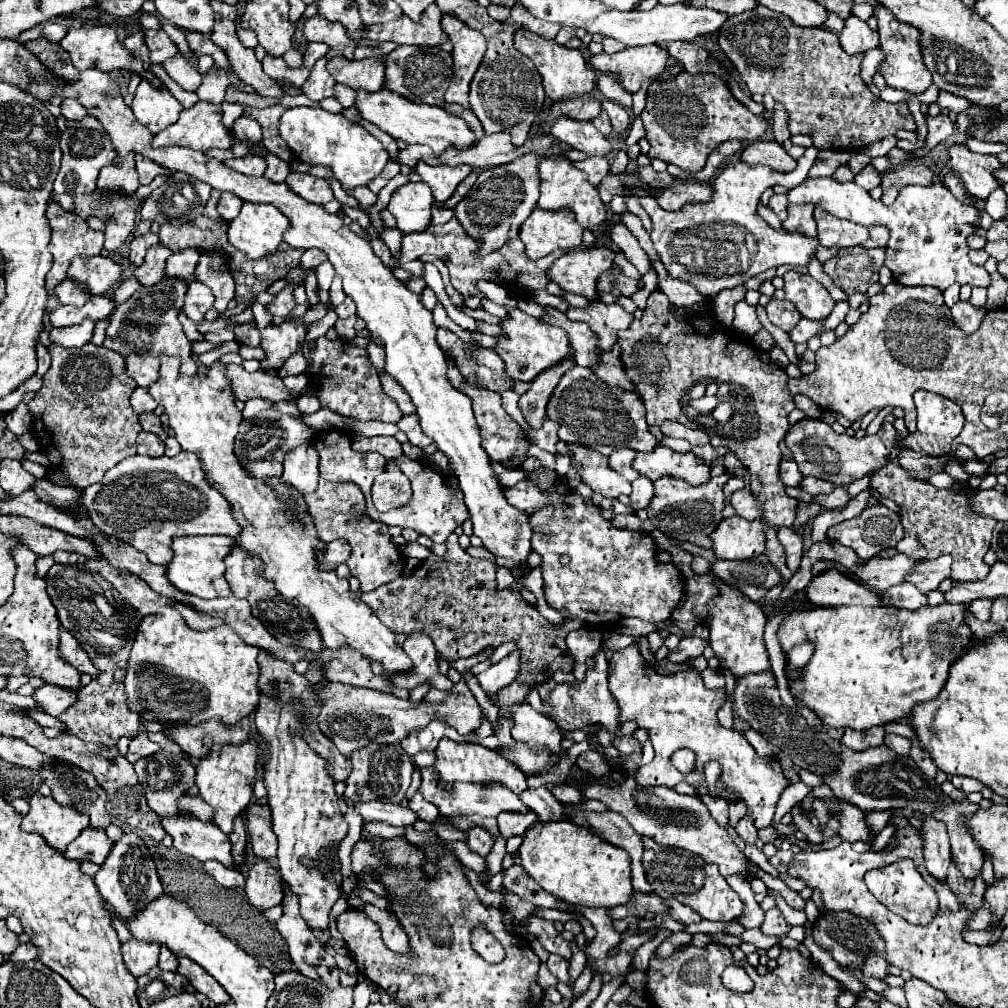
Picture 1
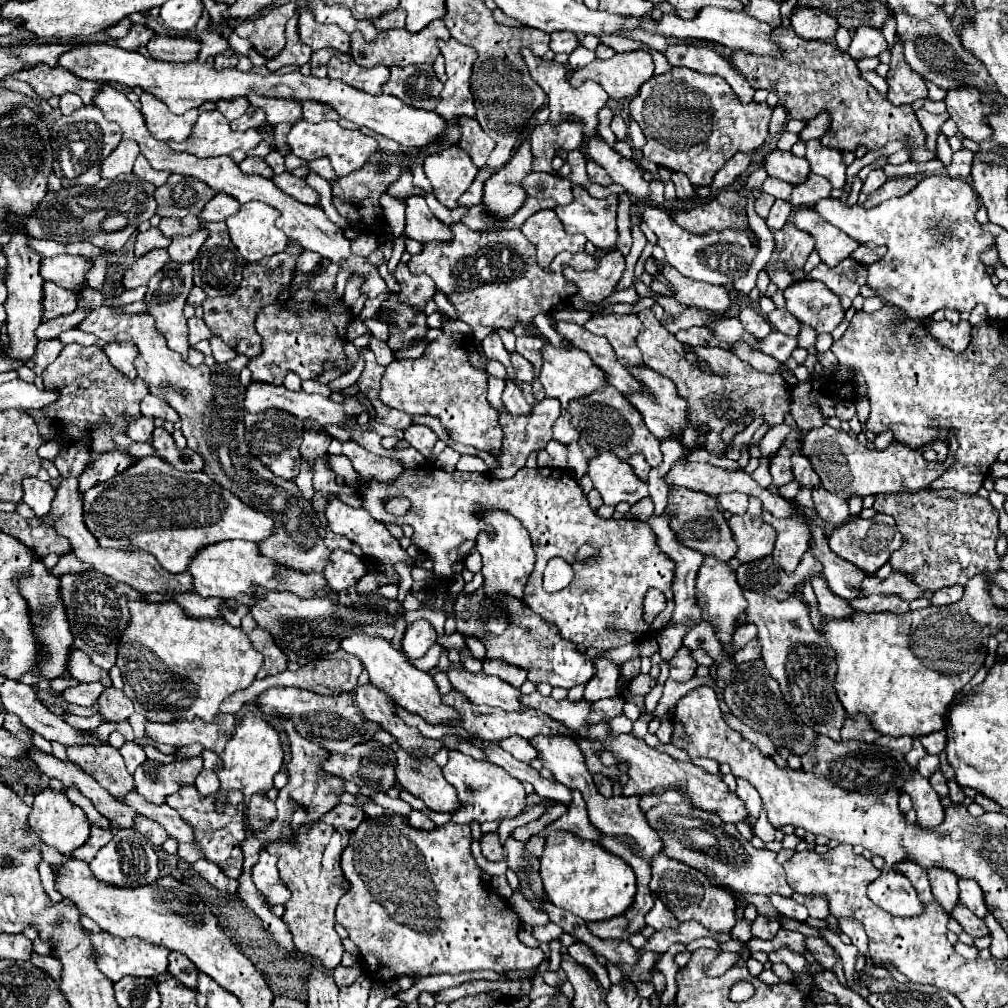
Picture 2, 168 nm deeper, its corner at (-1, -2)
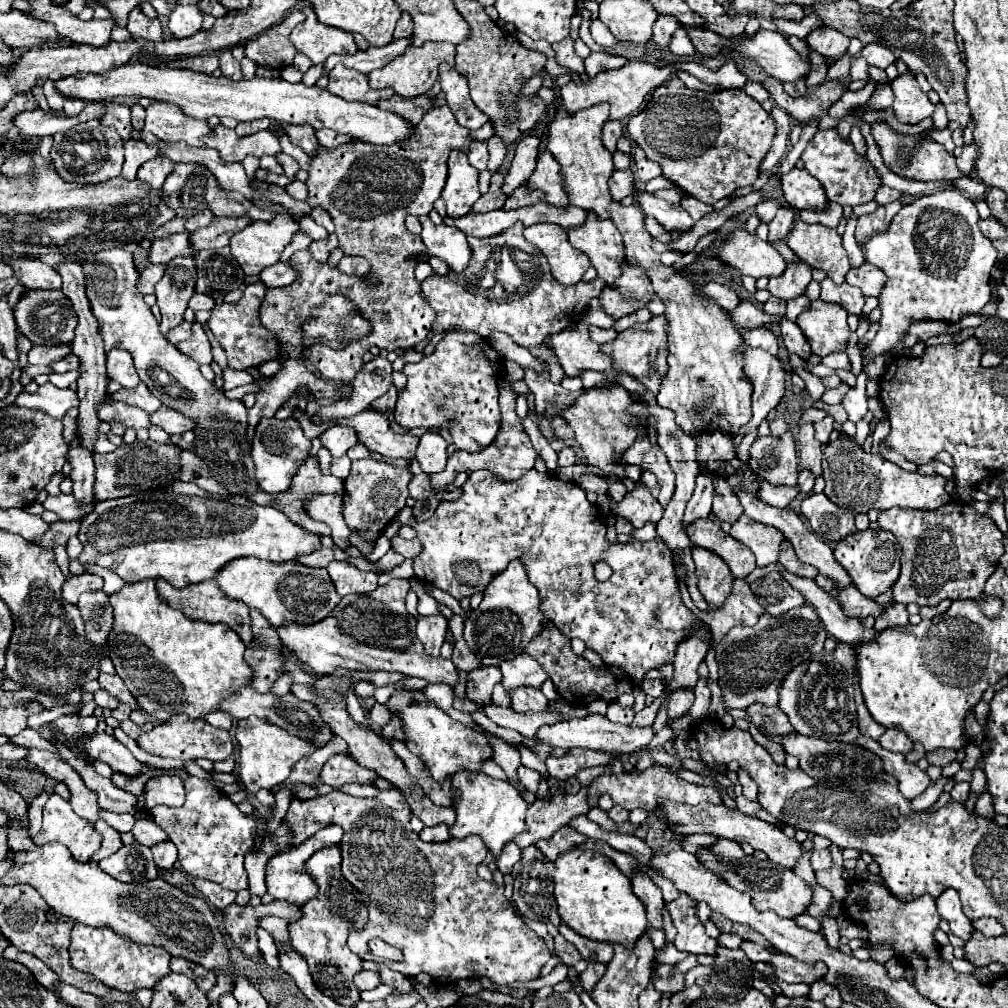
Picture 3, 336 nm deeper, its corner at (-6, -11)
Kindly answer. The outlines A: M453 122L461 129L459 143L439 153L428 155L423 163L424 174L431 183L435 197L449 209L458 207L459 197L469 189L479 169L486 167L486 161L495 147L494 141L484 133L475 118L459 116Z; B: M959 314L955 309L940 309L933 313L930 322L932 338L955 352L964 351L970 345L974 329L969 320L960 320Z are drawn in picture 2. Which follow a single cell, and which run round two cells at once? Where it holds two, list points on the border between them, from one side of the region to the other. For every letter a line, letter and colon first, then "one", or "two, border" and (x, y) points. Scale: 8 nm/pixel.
A: two, border (458, 143), (469, 156), (478, 169)
B: two, border (960, 320), (956, 322), (945, 319), (931, 321)

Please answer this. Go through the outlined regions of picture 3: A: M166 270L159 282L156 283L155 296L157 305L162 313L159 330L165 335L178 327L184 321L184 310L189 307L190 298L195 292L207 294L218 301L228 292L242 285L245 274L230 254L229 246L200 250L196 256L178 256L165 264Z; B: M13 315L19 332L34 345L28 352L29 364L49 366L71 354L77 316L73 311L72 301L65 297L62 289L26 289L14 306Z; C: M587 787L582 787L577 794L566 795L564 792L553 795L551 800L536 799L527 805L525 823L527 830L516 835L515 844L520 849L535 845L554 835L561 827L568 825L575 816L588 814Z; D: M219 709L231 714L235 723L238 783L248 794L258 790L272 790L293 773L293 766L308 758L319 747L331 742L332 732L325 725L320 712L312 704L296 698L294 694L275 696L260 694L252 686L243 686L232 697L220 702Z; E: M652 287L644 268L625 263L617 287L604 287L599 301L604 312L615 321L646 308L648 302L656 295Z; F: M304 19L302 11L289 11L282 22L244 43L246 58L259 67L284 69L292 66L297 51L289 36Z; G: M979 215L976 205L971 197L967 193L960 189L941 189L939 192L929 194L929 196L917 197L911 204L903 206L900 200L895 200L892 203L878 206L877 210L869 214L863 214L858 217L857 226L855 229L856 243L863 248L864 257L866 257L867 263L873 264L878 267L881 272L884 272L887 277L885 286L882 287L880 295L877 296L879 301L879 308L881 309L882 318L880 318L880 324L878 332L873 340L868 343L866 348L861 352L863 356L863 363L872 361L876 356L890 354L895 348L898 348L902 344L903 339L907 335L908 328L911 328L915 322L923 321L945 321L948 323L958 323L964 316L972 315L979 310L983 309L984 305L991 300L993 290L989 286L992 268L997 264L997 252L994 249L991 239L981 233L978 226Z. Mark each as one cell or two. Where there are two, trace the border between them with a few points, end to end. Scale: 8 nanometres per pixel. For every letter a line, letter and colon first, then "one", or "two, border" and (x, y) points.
A: two, border (195, 256), (196, 274), (195, 291)
B: two, border (34, 345), (52, 345), (70, 345)
C: one
D: two, border (234, 722), (237, 719), (257, 716), (282, 727), (289, 733), (307, 739), (318, 747)
E: one
F: one
G: two, border (903, 207), (891, 218), (886, 230), (875, 232), (861, 245)

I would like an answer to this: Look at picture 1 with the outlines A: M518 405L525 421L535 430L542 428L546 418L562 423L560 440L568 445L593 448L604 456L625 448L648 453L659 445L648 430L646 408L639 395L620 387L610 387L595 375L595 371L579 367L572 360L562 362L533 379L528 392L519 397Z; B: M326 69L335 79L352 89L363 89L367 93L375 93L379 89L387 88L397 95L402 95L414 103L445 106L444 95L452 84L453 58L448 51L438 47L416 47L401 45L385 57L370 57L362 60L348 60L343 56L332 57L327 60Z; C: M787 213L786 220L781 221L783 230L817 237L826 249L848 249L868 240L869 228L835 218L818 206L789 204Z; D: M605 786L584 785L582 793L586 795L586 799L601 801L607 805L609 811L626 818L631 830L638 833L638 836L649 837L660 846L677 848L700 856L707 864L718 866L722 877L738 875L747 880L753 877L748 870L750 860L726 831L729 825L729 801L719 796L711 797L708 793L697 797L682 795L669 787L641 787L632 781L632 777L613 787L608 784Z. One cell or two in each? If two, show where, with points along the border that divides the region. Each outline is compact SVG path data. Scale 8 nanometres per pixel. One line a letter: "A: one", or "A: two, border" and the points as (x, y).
A: two, border (575, 365), (560, 378), (549, 397), (546, 404), (547, 417)
B: two, border (384, 57), (384, 72), (384, 86)
C: two, border (815, 206), (812, 215), (816, 224), (817, 236)
D: two, border (700, 797), (709, 814), (725, 828)

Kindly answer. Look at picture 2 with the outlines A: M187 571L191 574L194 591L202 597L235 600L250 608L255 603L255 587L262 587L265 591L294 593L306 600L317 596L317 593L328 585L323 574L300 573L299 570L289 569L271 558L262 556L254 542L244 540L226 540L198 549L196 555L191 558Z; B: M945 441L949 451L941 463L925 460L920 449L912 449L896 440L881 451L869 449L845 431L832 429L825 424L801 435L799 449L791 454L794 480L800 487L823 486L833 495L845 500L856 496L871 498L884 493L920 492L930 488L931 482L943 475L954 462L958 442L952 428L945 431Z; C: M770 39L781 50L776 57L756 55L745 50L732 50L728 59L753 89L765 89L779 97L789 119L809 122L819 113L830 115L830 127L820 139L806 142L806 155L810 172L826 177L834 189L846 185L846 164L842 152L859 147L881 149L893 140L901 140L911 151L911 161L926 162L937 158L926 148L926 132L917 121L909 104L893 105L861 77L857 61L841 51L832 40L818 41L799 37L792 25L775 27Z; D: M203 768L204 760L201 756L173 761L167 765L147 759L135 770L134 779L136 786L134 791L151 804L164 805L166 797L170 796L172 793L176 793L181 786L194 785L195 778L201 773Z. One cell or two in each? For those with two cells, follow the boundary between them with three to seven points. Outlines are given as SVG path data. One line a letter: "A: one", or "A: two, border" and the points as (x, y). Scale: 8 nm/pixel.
A: one
B: two, border (799, 449), (809, 460), (822, 485)
C: two, border (820, 139), (826, 146), (842, 151)
D: one

